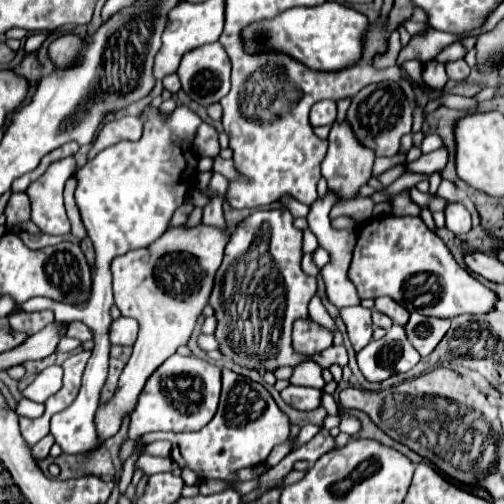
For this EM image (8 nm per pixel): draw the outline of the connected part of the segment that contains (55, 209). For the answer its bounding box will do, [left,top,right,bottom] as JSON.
[26,157,76,235]

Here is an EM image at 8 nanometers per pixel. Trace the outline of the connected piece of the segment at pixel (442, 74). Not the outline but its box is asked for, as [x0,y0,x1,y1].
[422,61,448,89]

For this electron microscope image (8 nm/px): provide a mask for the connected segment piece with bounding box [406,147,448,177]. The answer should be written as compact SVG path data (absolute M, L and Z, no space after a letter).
M440 147L440 149L432 151L432 153L428 153L428 155L422 155L418 161L406 163L406 169L410 173L424 173L424 175L430 177L432 173L444 169L446 161L448 161L448 153L446 153L444 147Z

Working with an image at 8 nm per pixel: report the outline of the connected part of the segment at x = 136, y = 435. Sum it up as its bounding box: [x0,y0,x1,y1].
[120,355,220,494]

